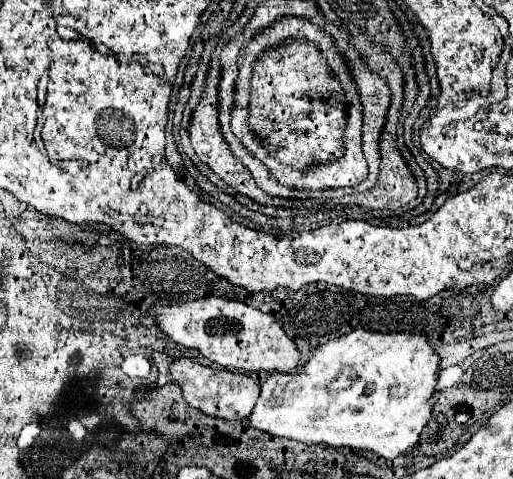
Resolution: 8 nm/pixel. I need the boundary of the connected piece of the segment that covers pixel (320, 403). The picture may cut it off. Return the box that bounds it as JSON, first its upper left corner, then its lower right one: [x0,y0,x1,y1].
[243,327,441,459]

